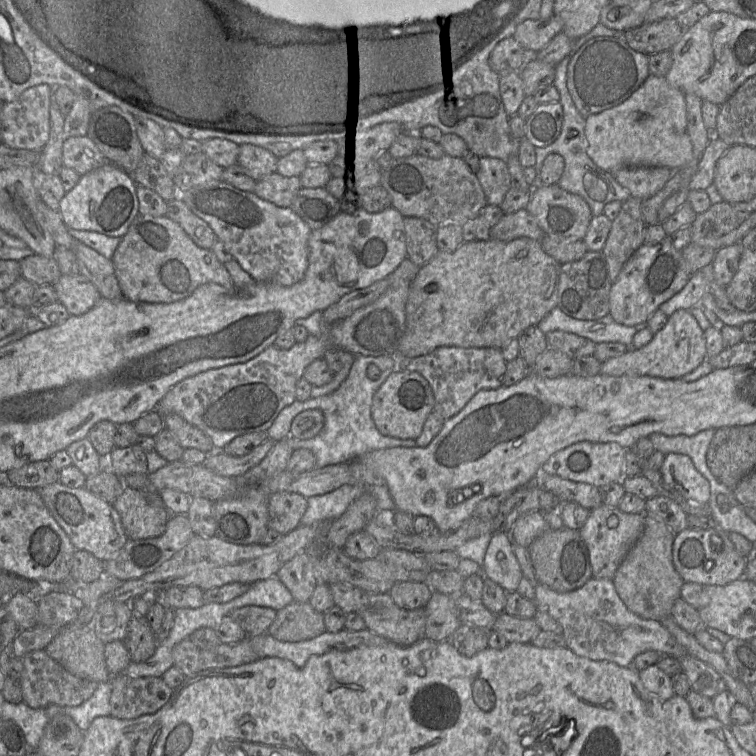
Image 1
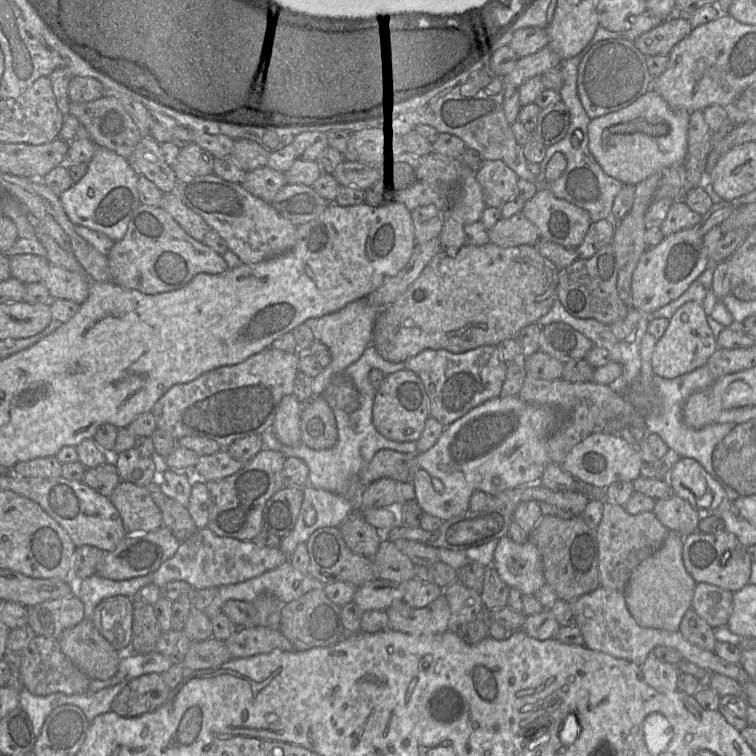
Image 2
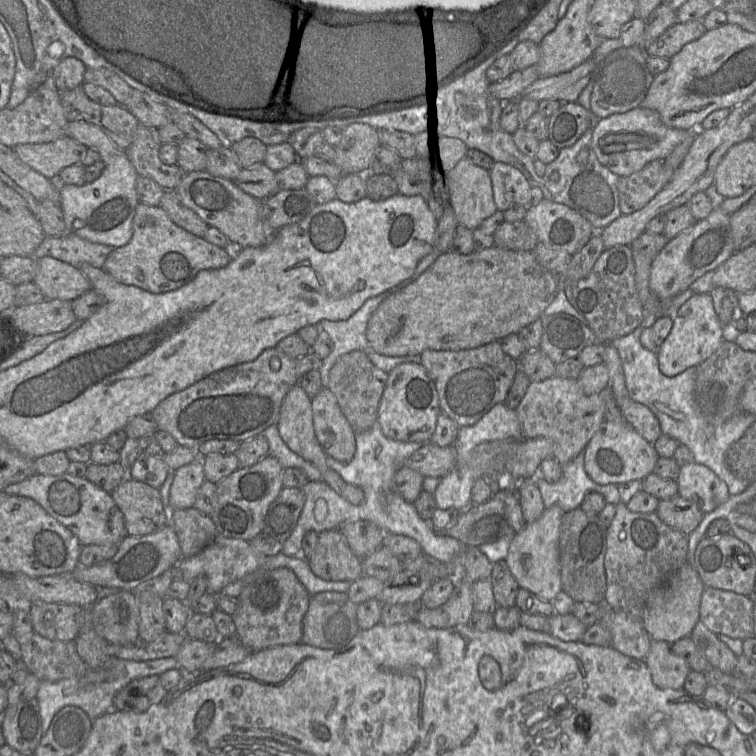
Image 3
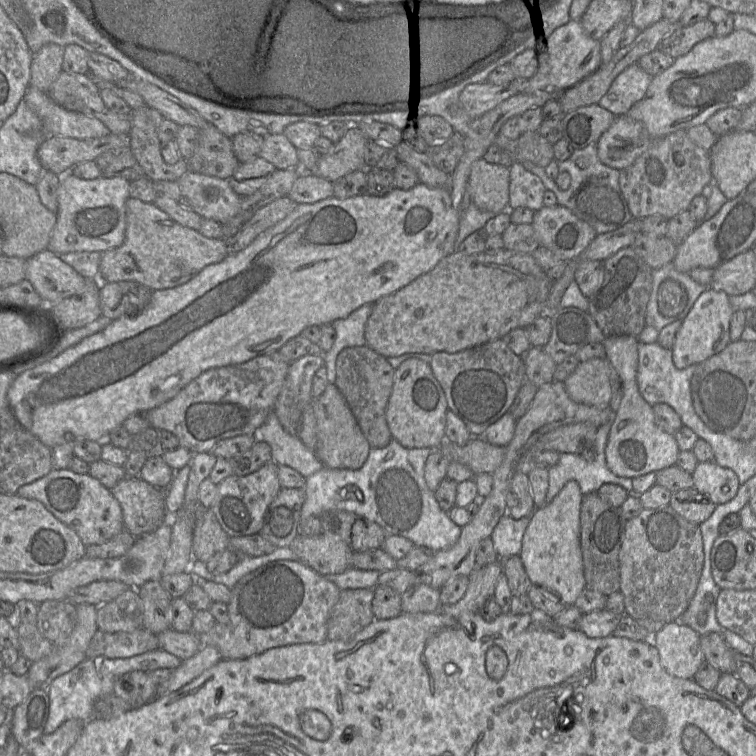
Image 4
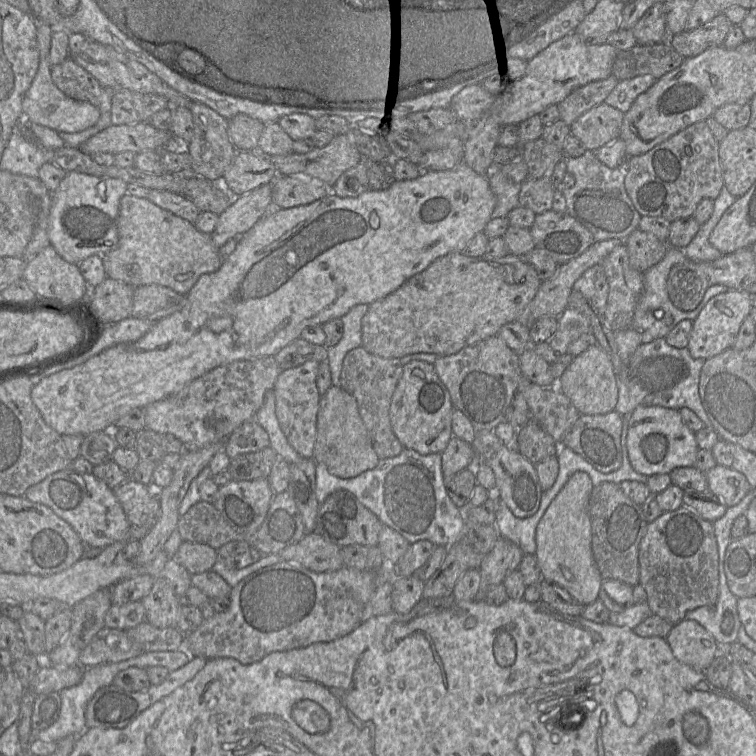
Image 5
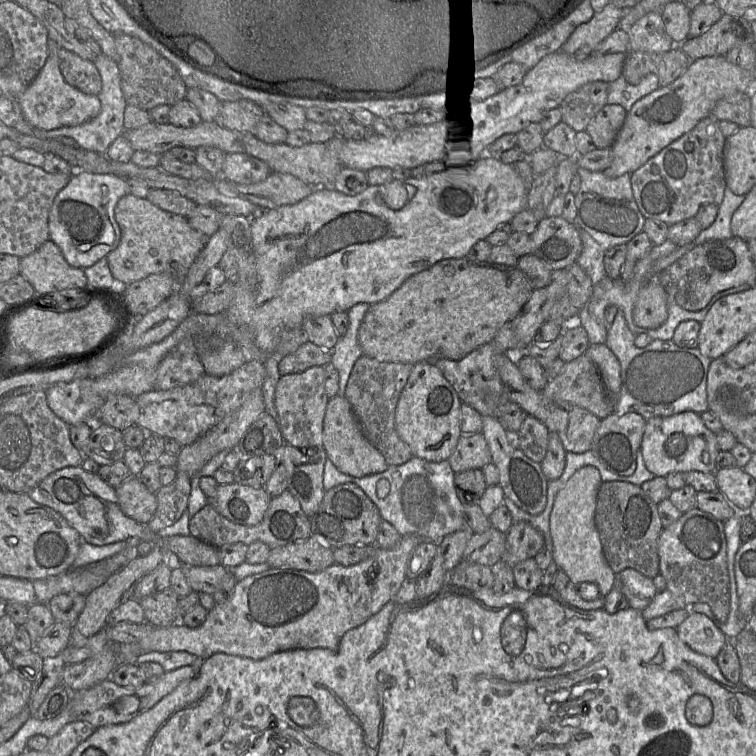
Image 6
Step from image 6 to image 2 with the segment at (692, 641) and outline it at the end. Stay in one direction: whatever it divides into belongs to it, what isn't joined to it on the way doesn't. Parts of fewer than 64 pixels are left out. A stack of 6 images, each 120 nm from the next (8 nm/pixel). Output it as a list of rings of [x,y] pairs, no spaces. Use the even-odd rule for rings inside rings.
[[[651,652],[641,665],[645,682],[660,693],[673,692],[677,690],[677,679],[679,670],[670,663],[660,661]]]

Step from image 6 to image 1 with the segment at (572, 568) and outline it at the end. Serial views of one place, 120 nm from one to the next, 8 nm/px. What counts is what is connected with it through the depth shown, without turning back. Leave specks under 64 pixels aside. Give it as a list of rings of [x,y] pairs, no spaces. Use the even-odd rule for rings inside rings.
[[[507,532],[492,534],[484,558],[483,575],[499,584],[506,592],[516,591],[523,573]]]

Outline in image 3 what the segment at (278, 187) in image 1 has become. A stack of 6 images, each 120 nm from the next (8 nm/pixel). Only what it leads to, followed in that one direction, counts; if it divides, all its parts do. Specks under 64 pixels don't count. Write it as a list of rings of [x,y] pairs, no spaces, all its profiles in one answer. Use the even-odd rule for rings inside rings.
[[[263,162],[242,168],[234,183],[245,193],[257,200],[264,200],[277,191],[277,181],[274,171]]]

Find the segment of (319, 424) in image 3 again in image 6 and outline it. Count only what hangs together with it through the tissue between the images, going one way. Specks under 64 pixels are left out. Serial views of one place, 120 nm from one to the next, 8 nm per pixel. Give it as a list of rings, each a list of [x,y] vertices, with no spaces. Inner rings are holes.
[[[336,395],[328,400],[323,421],[323,448],[327,458],[340,472],[355,478],[382,473],[389,467],[364,437],[345,396]]]

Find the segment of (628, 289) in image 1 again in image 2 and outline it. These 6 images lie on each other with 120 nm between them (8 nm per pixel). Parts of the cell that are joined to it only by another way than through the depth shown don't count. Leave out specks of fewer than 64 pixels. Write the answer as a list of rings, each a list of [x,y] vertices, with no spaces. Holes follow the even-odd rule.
[[[688,228],[664,237],[654,248],[646,249],[632,275],[632,307],[647,315],[679,298],[709,266],[703,236]]]

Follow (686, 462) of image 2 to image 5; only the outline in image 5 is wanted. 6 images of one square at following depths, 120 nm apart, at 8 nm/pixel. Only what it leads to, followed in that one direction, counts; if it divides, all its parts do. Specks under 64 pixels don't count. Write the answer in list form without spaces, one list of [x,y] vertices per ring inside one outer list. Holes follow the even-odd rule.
[[[717,464],[706,472],[708,491],[727,507],[737,505],[752,489],[747,478],[731,467]]]

